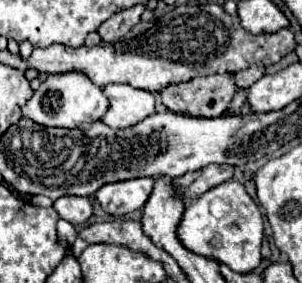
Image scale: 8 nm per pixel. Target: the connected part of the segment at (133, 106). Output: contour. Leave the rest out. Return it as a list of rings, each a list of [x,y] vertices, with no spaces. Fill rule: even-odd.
[[[108,84],[104,94],[110,100],[110,110],[102,116],[102,122],[110,128],[128,128],[150,114],[154,114],[154,94],[132,88],[130,84]]]

